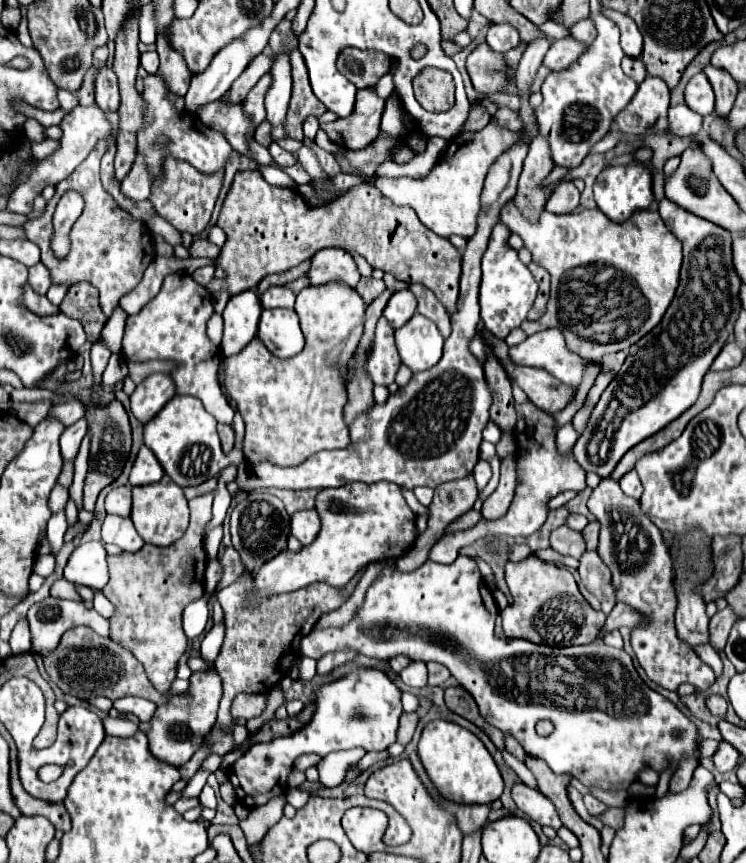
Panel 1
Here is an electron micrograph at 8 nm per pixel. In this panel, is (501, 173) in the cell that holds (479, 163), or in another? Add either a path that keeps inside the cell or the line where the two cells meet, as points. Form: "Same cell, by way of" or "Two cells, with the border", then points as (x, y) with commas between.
Two cells, with the border (467, 240), (473, 238), (473, 235), (477, 232), (479, 215), (481, 215), (482, 211), (481, 195), (489, 169), (522, 136)

